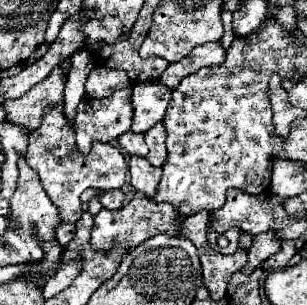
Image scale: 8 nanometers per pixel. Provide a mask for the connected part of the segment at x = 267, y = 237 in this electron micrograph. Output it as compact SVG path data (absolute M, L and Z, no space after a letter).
M273 231L259 233L253 239L251 249L247 251L247 265L243 269L245 275L251 275L263 261L267 261L271 255L275 255L281 249L281 241L275 237Z

